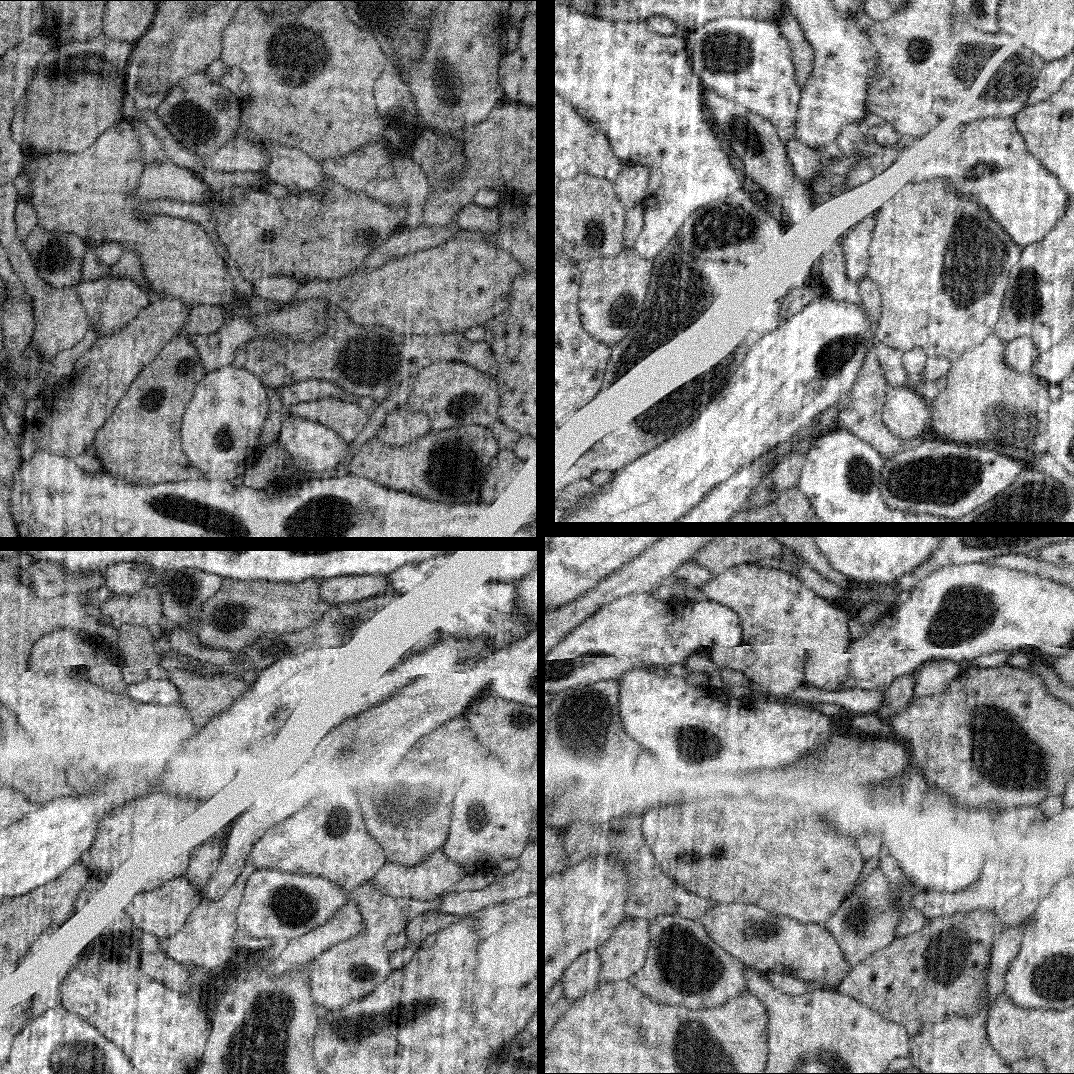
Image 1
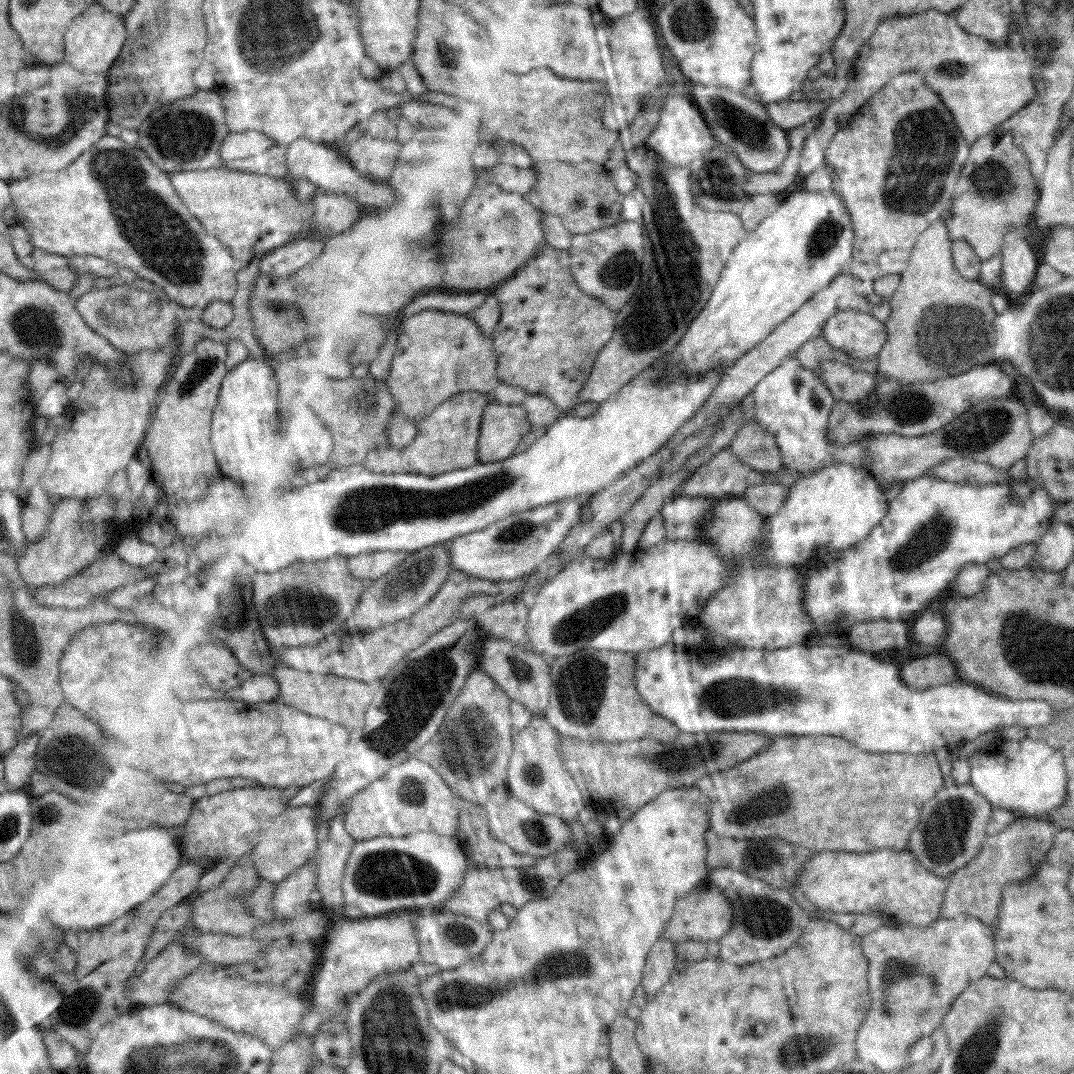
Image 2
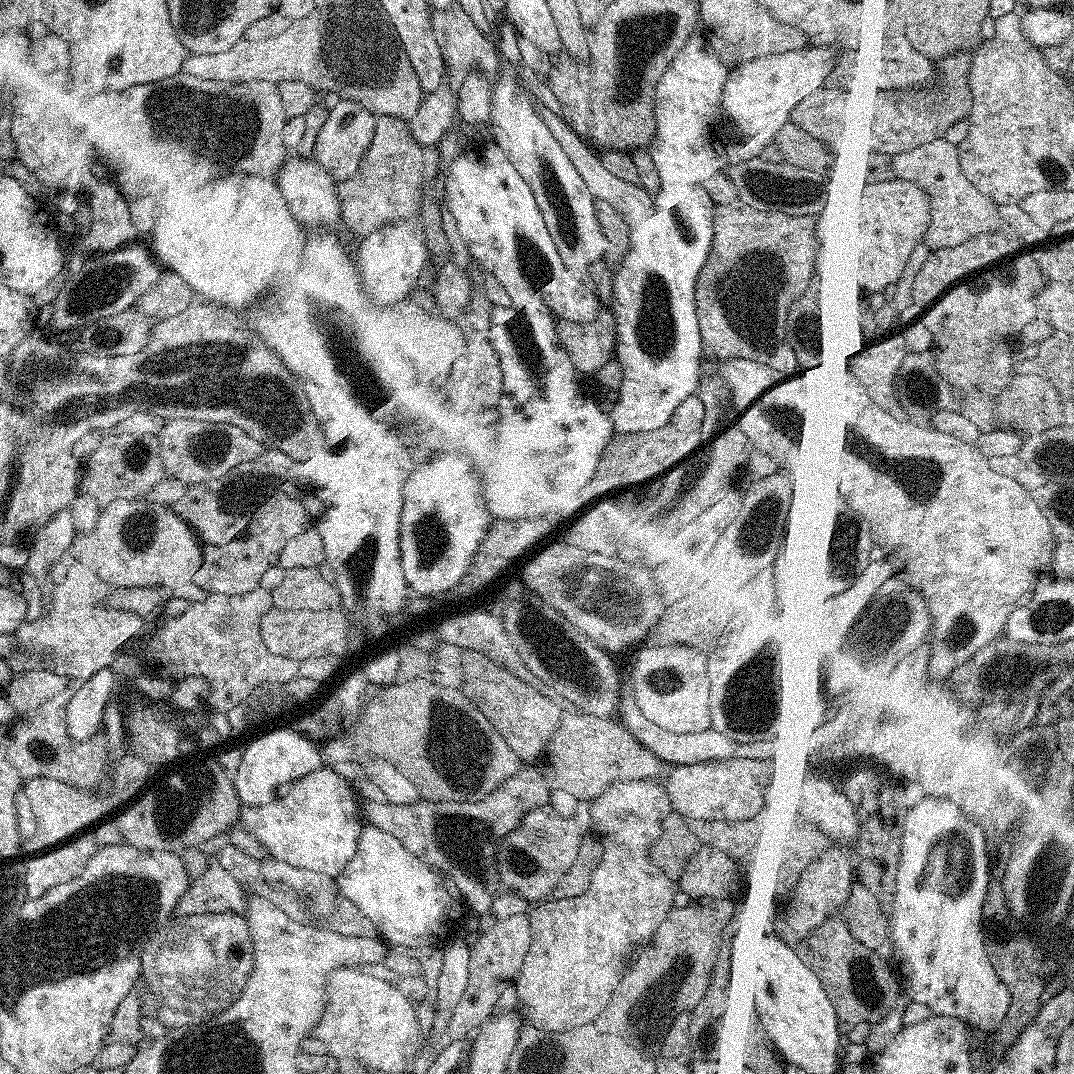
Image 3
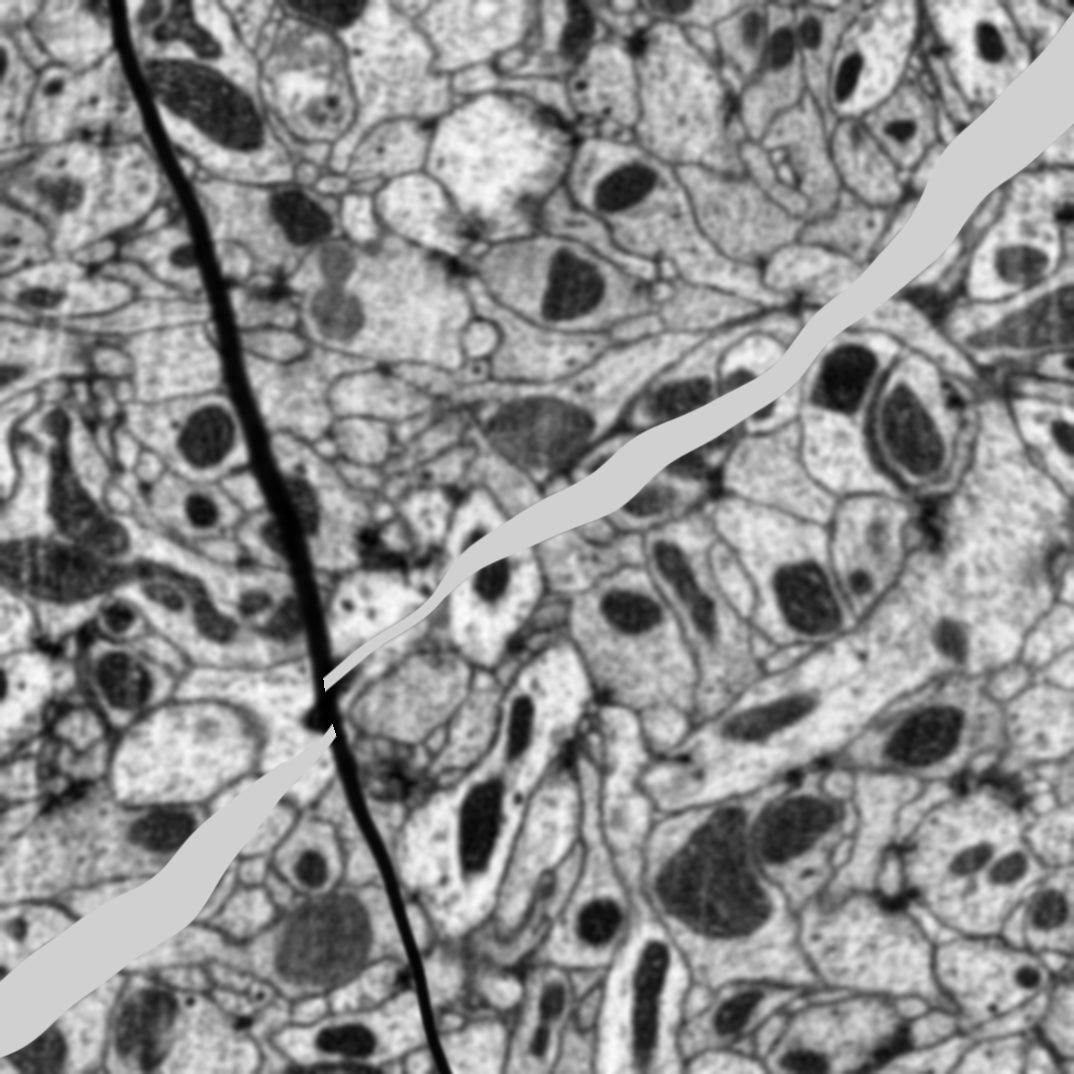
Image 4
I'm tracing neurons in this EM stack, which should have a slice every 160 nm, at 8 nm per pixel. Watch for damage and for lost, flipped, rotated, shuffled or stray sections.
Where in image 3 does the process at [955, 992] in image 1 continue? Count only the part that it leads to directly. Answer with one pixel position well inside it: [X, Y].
[799, 150]

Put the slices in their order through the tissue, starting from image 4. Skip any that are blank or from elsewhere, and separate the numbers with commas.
4, 3, 2, 1

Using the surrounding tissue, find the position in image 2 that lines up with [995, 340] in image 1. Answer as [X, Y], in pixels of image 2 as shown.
[931, 258]

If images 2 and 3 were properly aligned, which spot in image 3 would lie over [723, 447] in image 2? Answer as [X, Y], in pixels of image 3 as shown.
[445, 324]

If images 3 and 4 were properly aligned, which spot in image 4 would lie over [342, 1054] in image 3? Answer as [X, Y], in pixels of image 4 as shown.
[425, 10]

